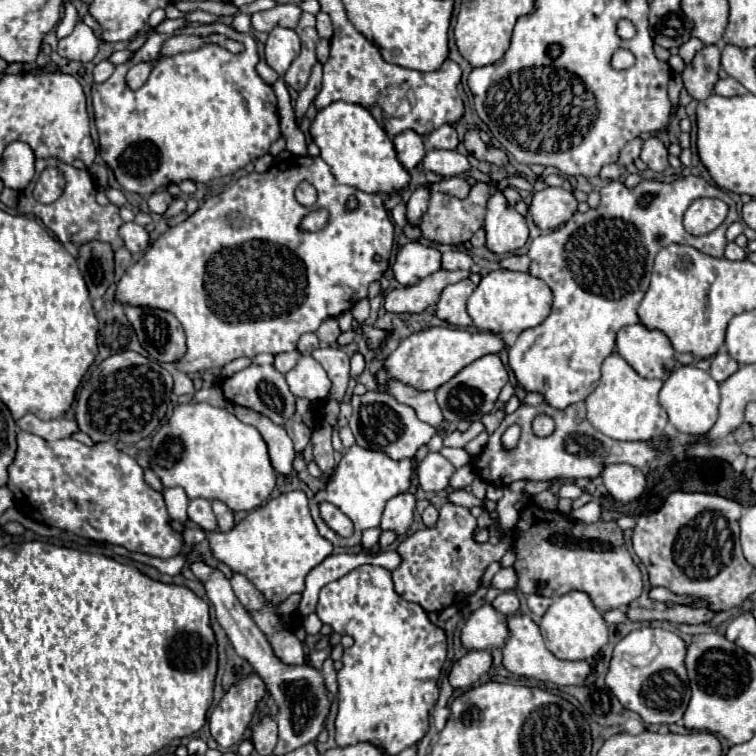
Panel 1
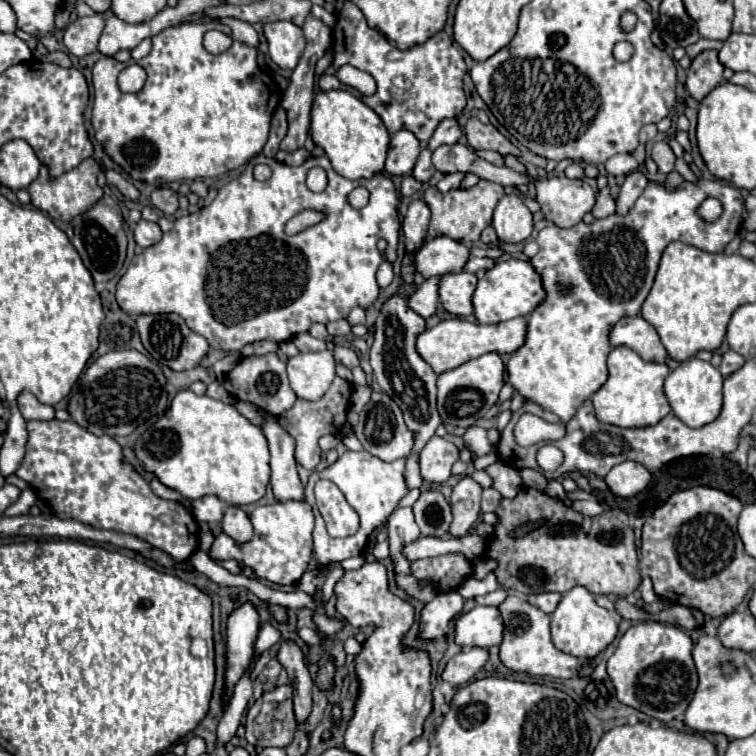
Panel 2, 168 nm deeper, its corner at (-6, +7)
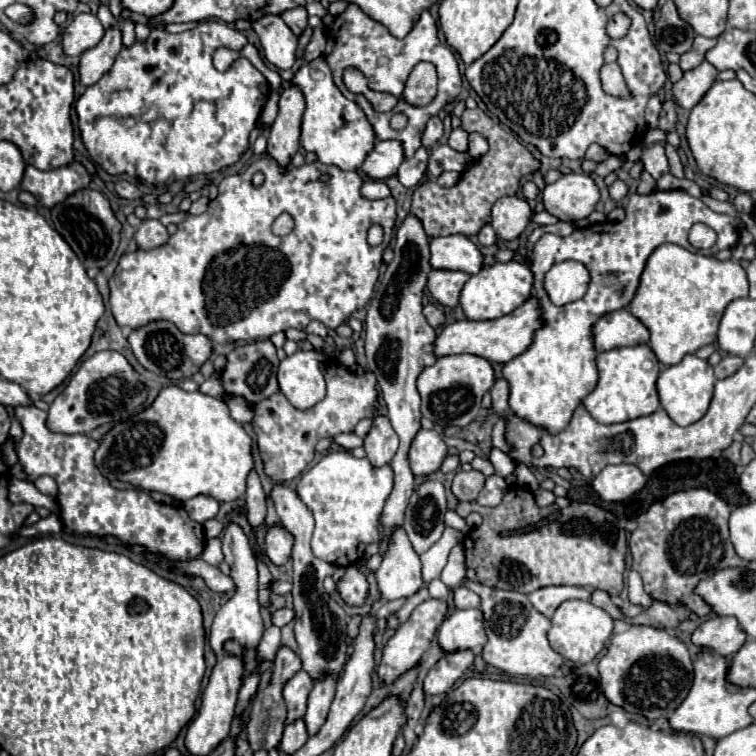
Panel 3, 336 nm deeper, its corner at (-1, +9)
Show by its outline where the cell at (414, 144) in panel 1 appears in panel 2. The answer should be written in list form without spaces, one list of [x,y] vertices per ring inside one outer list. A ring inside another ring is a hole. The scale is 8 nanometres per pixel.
[[[400,130],[392,134],[384,172],[390,176],[404,176],[412,172],[418,154],[420,154],[420,142],[412,132]]]

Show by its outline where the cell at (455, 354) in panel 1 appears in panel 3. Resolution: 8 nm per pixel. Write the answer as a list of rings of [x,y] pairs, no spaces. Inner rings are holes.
[[[529,298],[525,304],[521,304],[517,310],[513,310],[507,316],[501,316],[497,320],[485,320],[485,322],[473,322],[473,320],[461,320],[453,322],[449,326],[443,326],[433,342],[433,352],[435,356],[449,356],[449,354],[475,354],[481,356],[489,362],[499,362],[505,364],[511,358],[519,356],[529,348],[533,342],[533,332],[541,326],[539,322],[541,312],[537,298]]]

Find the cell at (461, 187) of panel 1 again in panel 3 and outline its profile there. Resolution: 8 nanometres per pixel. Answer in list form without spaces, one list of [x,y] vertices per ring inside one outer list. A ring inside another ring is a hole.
[[[421,146],[413,158],[405,160],[401,166],[399,166],[399,172],[397,172],[397,178],[403,186],[407,188],[413,188],[417,186],[423,178],[425,178],[425,172],[427,172],[427,148]]]

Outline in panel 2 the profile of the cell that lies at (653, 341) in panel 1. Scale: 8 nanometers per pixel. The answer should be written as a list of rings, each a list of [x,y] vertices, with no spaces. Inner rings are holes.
[[[642,316],[622,318],[610,332],[610,344],[628,346],[634,352],[638,352],[638,356],[642,356],[644,360],[664,362],[668,356],[658,332]]]

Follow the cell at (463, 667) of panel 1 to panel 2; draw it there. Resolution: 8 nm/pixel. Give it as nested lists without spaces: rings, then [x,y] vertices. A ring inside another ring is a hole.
[[[464,648],[460,654],[456,654],[452,660],[448,660],[442,680],[446,680],[450,686],[462,686],[474,678],[474,674],[486,664],[488,650],[486,648]]]

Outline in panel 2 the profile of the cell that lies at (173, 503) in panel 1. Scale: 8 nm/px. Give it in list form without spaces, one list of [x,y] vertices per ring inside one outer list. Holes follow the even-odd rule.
[[[286,502],[286,504],[272,504],[272,506],[260,506],[250,516],[254,526],[254,538],[246,544],[234,544],[230,536],[224,532],[214,540],[214,544],[208,550],[208,556],[212,560],[236,560],[244,566],[250,566],[260,578],[266,578],[268,582],[280,584],[280,586],[294,586],[300,576],[306,572],[310,560],[312,560],[312,530],[314,530],[314,516],[312,508],[302,502]]]

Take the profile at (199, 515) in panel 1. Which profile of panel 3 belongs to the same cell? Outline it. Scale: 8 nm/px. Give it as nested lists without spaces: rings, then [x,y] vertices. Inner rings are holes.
[[[197,496],[197,498],[191,498],[187,502],[183,502],[183,508],[187,510],[189,518],[193,518],[195,522],[205,522],[205,520],[211,520],[217,516],[219,512],[219,502],[215,498],[209,498],[209,496]]]

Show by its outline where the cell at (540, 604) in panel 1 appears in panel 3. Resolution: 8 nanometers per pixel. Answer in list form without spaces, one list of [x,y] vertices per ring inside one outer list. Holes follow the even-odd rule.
[[[547,586],[547,588],[539,588],[535,592],[529,594],[531,604],[545,614],[547,618],[553,616],[553,612],[557,610],[557,606],[569,598],[579,598],[579,600],[589,600],[591,598],[591,590],[587,588],[577,588],[577,586]]]

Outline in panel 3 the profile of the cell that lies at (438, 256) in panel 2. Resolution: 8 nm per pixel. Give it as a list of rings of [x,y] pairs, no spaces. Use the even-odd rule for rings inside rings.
[[[461,234],[431,238],[431,268],[435,270],[461,270],[477,274],[483,266],[483,256],[477,246]]]

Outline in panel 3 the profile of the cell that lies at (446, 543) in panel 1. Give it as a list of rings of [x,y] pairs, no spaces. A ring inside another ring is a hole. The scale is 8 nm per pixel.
[[[459,470],[453,478],[453,484],[451,484],[451,492],[455,494],[457,500],[475,500],[477,494],[481,492],[485,484],[485,476],[477,470],[471,470],[471,472],[463,472]]]

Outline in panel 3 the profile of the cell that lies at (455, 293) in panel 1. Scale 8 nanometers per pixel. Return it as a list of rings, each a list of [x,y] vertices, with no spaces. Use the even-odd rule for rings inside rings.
[[[431,270],[429,280],[427,280],[427,288],[439,304],[455,308],[459,304],[459,294],[461,294],[461,290],[469,278],[471,276],[465,272]]]

